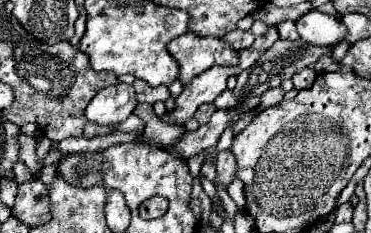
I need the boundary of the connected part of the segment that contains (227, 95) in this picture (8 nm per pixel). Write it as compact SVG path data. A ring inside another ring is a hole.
M224 90L224 92L218 96L218 100L214 100L214 106L216 106L216 108L232 108L232 106L236 106L236 104L238 104L238 100L234 98L232 90Z

